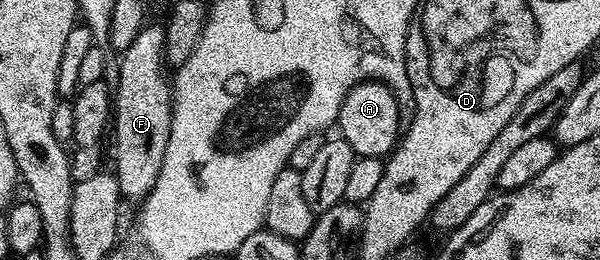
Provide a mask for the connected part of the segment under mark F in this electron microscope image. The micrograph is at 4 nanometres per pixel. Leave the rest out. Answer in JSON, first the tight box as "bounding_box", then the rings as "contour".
{"bounding_box":[110,24,173,203],"contour":[[[145,24],[138,39],[118,57],[120,70],[114,90],[114,116],[110,122],[114,131],[116,128],[114,172],[121,194],[125,198],[133,197],[136,203],[143,202],[154,187],[166,155],[166,143],[170,143],[173,82],[164,60],[164,28],[163,24]]]}

